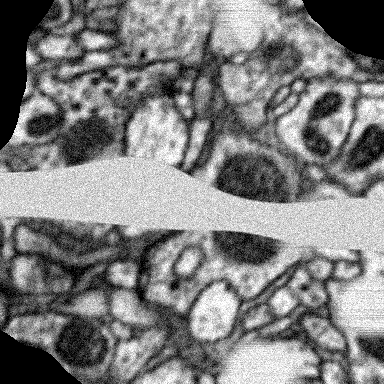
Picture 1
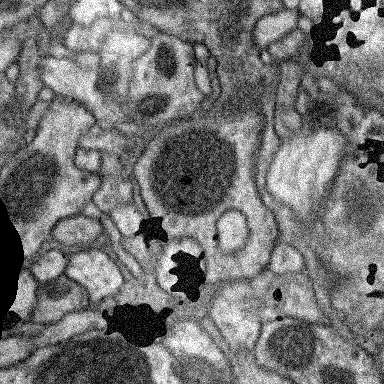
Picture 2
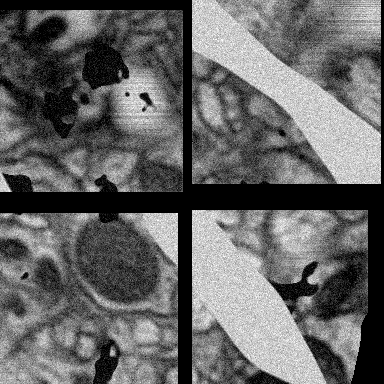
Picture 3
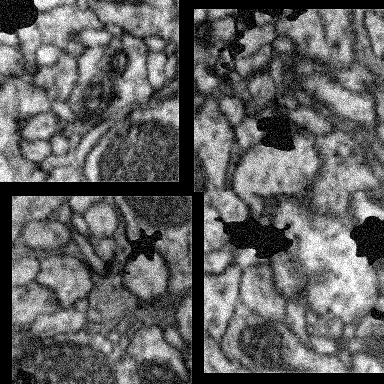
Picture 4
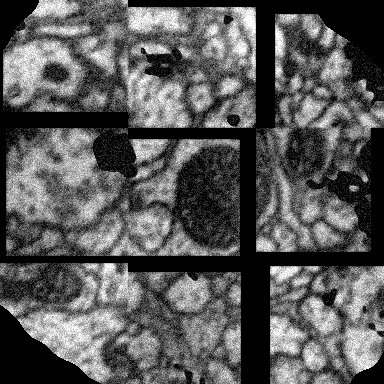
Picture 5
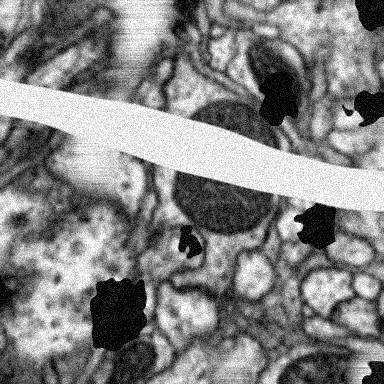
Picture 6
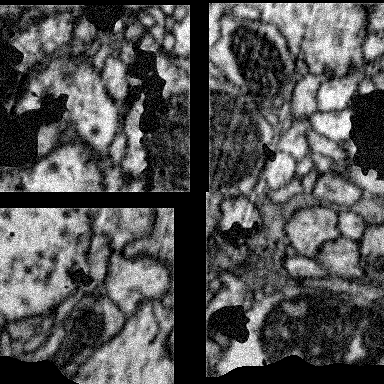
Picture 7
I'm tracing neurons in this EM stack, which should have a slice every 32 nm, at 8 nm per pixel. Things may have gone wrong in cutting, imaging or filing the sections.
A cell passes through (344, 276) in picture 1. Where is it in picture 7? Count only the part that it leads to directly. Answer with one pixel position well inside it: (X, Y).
(337, 126)

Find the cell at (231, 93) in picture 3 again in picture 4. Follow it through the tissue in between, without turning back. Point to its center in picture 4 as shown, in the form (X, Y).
(246, 67)

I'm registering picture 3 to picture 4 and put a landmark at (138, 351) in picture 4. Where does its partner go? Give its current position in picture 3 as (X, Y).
(304, 306)

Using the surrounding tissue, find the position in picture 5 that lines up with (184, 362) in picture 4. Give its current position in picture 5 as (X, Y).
(117, 331)

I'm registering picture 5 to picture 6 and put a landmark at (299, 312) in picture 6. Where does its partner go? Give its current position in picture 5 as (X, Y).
(213, 345)

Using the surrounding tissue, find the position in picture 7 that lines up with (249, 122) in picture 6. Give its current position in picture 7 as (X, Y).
(229, 112)

